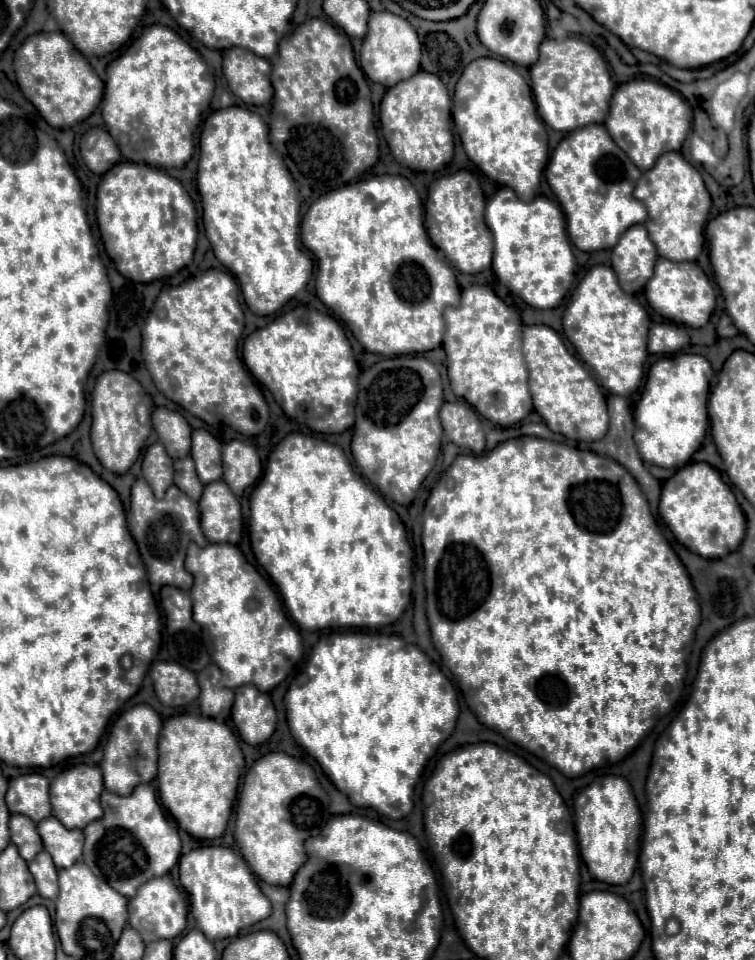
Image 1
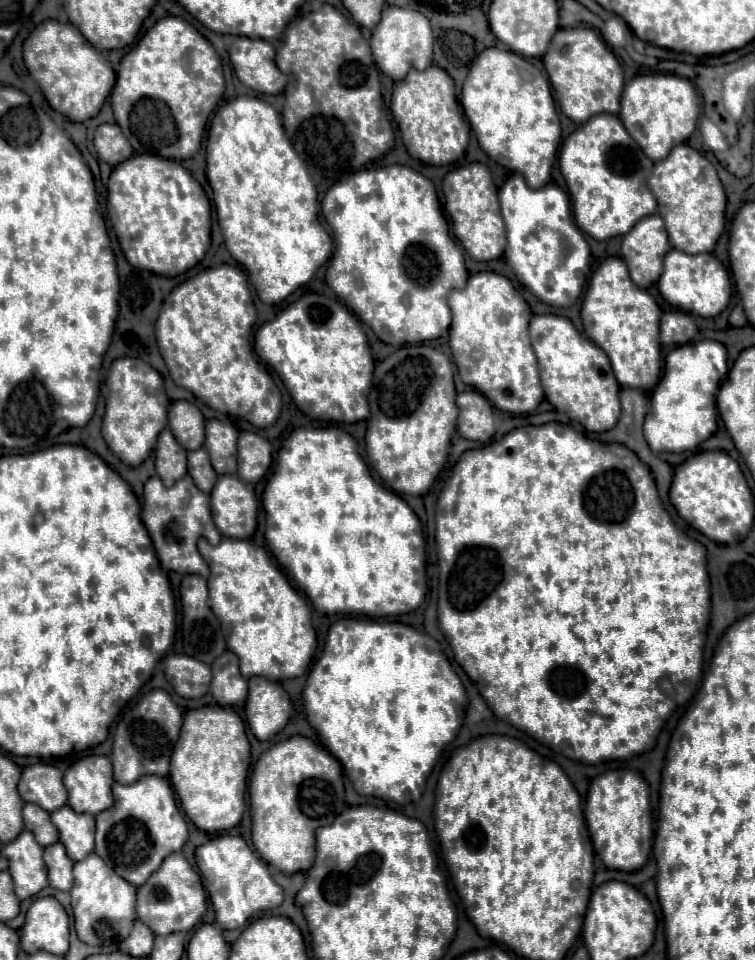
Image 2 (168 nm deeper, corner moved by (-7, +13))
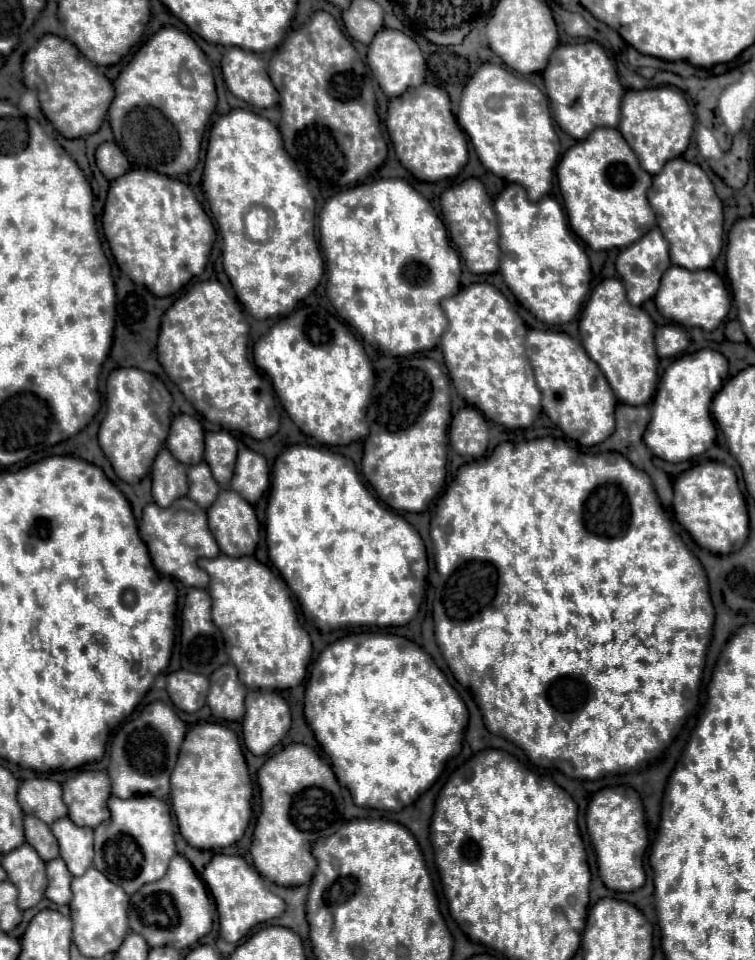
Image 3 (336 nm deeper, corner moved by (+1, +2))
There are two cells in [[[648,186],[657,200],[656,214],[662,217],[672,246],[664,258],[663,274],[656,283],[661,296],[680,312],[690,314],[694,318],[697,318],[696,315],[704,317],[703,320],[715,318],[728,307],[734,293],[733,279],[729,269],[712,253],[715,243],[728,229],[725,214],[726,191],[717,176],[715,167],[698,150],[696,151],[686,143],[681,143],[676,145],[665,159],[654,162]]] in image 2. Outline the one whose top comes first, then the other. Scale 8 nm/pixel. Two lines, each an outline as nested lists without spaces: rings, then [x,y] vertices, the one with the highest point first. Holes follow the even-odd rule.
[[[681,143],[676,145],[665,159],[654,162],[648,186],[655,200],[657,200],[656,214],[663,219],[672,248],[689,255],[712,253],[715,243],[728,229],[728,221],[725,214],[727,207],[726,191],[711,161],[698,150],[696,151],[686,143]]]
[[[674,248],[664,258],[663,274],[656,286],[667,303],[694,318],[701,315],[703,320],[715,318],[722,313],[734,293],[729,269],[713,253],[689,255]]]

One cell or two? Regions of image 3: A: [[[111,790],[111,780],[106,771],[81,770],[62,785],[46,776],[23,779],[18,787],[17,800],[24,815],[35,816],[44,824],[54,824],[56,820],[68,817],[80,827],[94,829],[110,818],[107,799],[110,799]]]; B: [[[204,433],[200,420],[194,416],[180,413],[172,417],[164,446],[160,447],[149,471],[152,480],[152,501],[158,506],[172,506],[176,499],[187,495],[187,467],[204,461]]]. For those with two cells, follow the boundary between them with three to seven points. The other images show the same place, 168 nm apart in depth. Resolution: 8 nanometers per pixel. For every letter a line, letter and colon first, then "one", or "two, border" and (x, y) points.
A: two, border (62, 785), (62, 800), (66, 806), (68, 816)
B: two, border (164, 445), (174, 457), (186, 467)

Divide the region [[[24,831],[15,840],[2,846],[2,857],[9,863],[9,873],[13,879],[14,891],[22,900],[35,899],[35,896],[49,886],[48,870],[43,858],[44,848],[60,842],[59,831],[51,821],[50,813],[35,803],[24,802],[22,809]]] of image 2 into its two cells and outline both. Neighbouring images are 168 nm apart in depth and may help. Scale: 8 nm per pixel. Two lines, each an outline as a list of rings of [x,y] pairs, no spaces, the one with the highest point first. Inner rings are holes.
[[[24,802],[22,809],[24,830],[31,830],[42,847],[60,842],[59,831],[51,821],[50,813],[35,803]]]
[[[24,830],[15,840],[2,846],[2,857],[9,863],[9,873],[13,879],[14,891],[17,897],[22,900],[35,899],[35,896],[49,886],[48,870],[43,858],[44,847],[35,840],[31,830]]]

